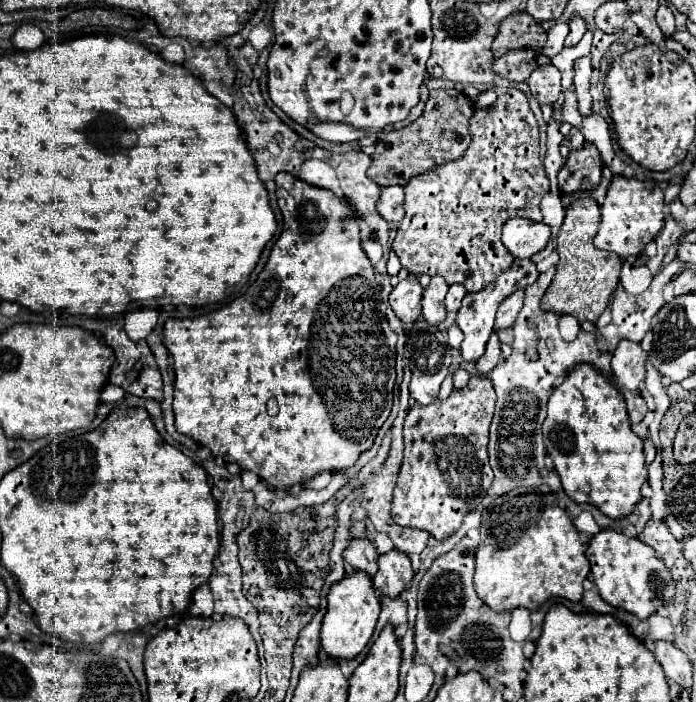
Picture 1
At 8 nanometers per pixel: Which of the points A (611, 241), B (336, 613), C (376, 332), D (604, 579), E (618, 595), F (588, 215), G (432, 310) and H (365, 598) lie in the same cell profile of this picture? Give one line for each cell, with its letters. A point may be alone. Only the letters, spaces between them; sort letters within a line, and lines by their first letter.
A
B H
C
D E
F
G

